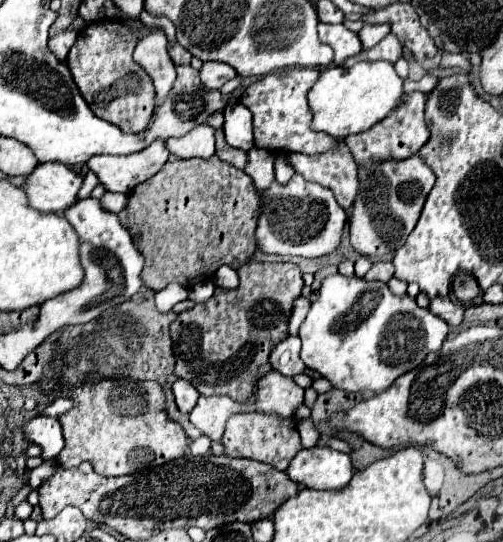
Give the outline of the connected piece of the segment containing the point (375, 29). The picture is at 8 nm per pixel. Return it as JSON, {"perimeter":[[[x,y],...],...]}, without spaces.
{"perimeter":[[[363,24],[363,28],[359,30],[359,38],[363,48],[371,48],[373,44],[377,44],[381,38],[385,38],[385,34],[391,32],[389,24]]]}

